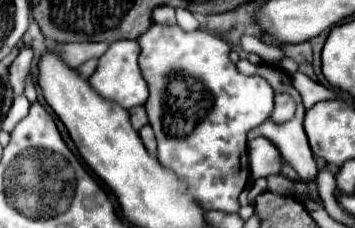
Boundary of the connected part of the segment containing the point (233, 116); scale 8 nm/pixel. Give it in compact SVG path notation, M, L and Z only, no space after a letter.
M153 22L145 34L137 38L141 48L139 68L149 86L149 98L145 102L149 124L157 136L157 158L163 166L169 166L185 184L187 192L201 202L207 210L237 212L239 194L249 182L249 158L247 158L247 132L265 122L273 112L271 84L261 76L241 74L229 58L231 46L221 36L207 30L185 32L183 28Z

